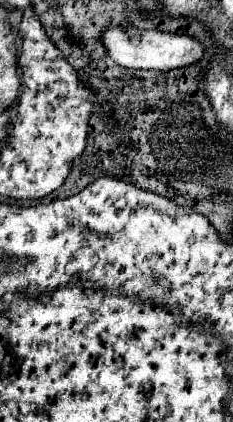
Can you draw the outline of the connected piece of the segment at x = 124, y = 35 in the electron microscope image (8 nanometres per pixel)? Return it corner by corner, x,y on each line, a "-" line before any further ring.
108,26
102,36
100,36
108,56
124,66
124,68
140,68
140,70
176,70
182,66
188,66
192,62
198,62
202,58
202,46
200,42
192,40
186,34
168,34
168,32
158,32
158,30
138,30
138,28
128,28
122,30
118,26

